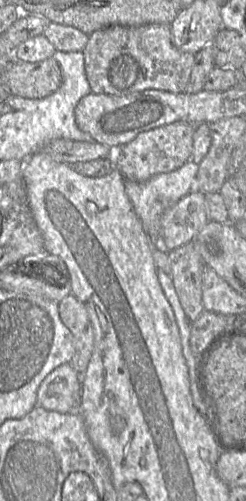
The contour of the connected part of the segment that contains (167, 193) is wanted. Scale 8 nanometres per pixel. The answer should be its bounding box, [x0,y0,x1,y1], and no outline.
[125,159,198,232]

